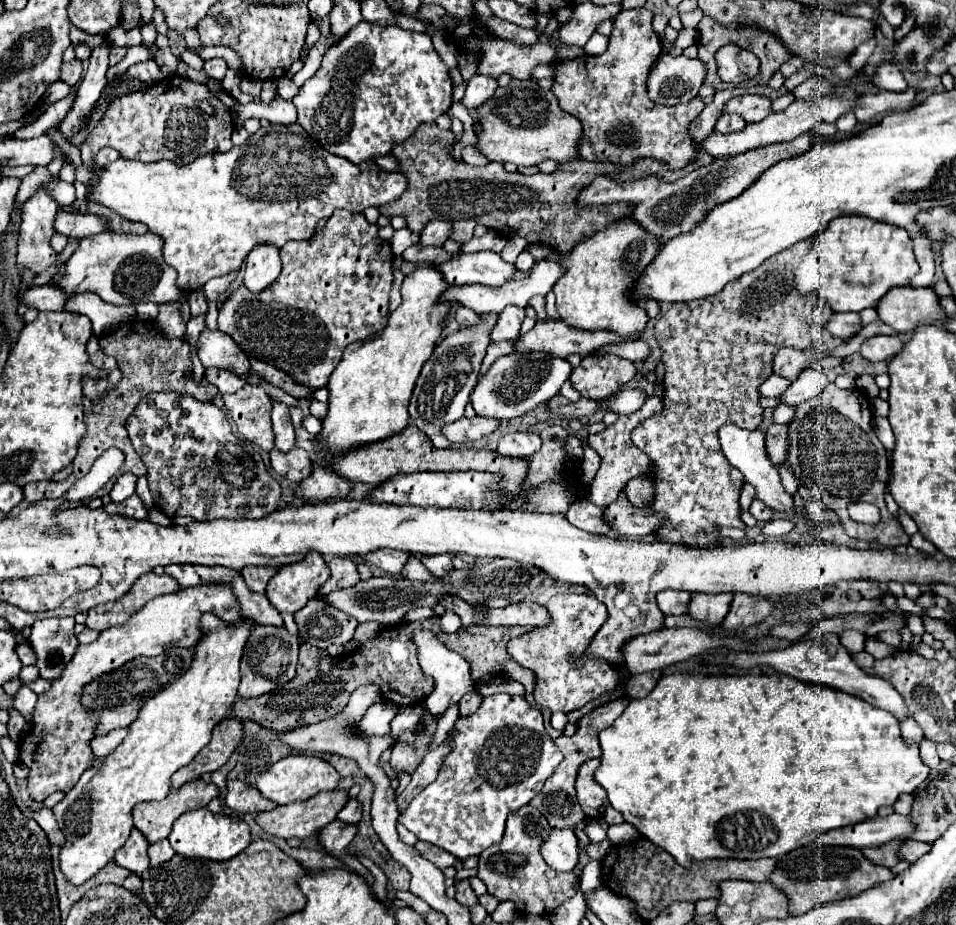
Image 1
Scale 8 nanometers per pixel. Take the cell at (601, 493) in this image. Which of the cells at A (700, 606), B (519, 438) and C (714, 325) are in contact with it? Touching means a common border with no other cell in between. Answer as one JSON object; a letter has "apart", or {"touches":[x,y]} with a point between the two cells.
{"A":"apart","B":"apart","C":{"touches":[636,444]}}

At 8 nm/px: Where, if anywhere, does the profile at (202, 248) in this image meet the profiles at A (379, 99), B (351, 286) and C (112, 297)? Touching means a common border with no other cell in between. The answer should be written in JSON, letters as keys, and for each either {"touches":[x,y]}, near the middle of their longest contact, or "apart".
{"A":{"touches":[336,154]},"B":{"touches":[346,209]},"C":{"touches":[165,261]}}

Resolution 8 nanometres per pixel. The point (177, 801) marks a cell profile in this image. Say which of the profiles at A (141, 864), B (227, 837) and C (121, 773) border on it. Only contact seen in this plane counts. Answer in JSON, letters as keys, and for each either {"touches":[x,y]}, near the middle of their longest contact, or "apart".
{"A":{"touches":[143,834]},"B":{"touches":[181,815]},"C":{"touches":[144,802]}}

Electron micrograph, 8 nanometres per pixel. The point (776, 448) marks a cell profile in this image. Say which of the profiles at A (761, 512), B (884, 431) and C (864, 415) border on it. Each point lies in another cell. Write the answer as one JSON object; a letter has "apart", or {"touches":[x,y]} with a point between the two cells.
{"A":"apart","B":"apart","C":{"touches":[788,443]}}

